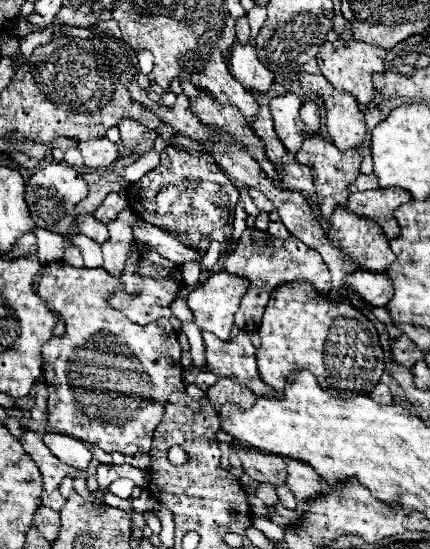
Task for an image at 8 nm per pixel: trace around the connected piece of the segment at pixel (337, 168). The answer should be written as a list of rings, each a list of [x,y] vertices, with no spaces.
[[[312,136],[306,138],[302,148],[294,154],[298,164],[304,164],[310,168],[312,176],[314,176],[314,188],[316,188],[316,196],[318,196],[318,208],[322,212],[322,216],[326,220],[330,220],[332,212],[336,206],[346,206],[350,190],[348,186],[358,178],[360,174],[360,164],[362,164],[362,154],[358,150],[348,150],[348,152],[340,152],[338,148],[334,148],[334,144],[322,136]]]

